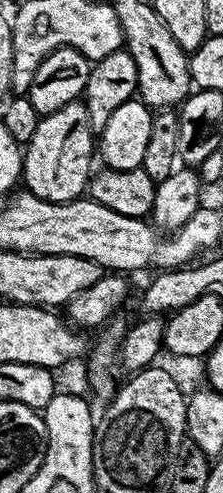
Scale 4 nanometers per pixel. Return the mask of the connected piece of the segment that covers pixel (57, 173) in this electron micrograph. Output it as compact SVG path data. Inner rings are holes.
M83 101L62 105L62 109L58 109L54 113L41 118L38 129L34 129L34 137L30 137L30 141L23 148L23 186L27 190L33 191L38 198L45 199L46 201L65 203L71 199L79 199L85 194L90 172L93 170L92 155L94 159L94 132L86 113L86 105Z

